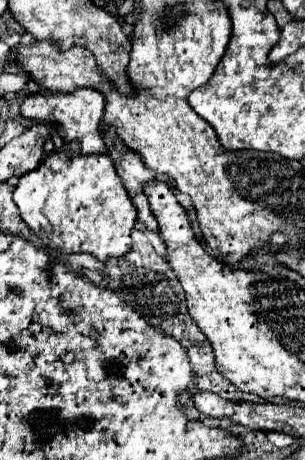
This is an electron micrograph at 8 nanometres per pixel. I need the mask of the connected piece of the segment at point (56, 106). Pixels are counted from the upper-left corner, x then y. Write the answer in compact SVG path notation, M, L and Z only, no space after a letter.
M75 89L73 93L39 93L39 95L29 95L23 105L21 105L21 115L25 119L35 119L35 121L51 121L59 123L57 131L63 137L65 143L77 141L81 145L81 153L107 153L105 141L103 141L103 107L105 107L105 97L95 91L95 89Z

